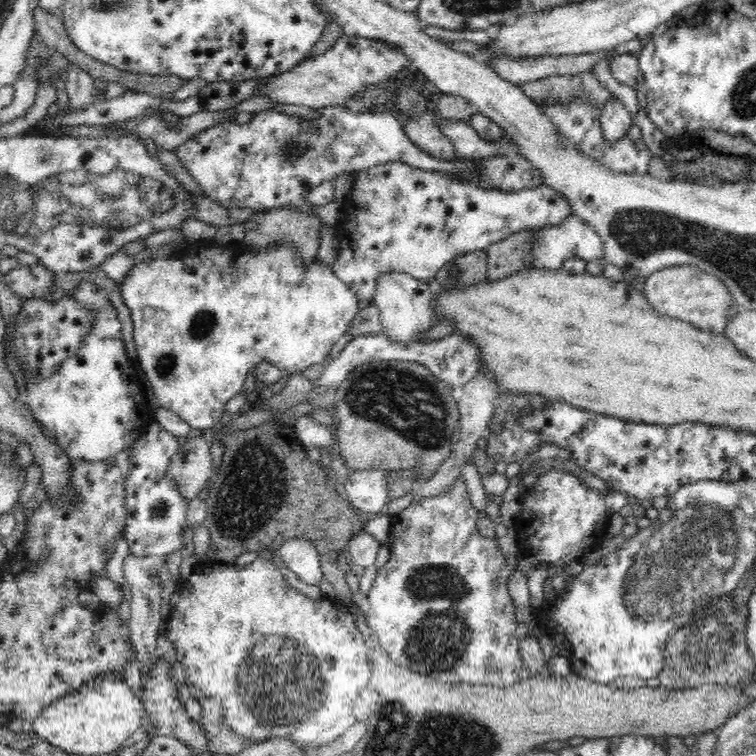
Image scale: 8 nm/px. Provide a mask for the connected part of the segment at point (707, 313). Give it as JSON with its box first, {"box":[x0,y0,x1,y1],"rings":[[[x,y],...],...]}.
{"box":[640,265,739,333],"rings":[[[693,265],[658,270],[658,272],[650,274],[640,288],[656,312],[670,318],[690,322],[694,329],[706,333],[723,333],[728,320],[739,310],[739,306],[733,302],[727,286],[723,282],[712,274],[698,270]]]}

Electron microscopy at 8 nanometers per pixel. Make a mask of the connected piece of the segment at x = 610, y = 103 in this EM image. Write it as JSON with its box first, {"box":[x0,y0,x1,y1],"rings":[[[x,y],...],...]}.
{"box":[601,94,633,140],"rings":[[[611,94],[601,108],[601,125],[606,139],[614,140],[626,136],[633,123],[624,103],[615,94]]]}

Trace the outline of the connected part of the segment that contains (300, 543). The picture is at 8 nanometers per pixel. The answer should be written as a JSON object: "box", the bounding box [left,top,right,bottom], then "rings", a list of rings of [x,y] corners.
{"box":[280,538,323,586],"rings":[[[304,538],[302,540],[290,540],[280,548],[281,560],[290,572],[310,586],[317,586],[323,579],[323,569],[321,568],[319,552],[311,541]]]}

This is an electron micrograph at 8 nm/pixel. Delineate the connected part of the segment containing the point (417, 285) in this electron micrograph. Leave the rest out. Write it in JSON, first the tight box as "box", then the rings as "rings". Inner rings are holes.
{"box":[371,272,438,342],"rings":[[[382,272],[375,282],[374,296],[371,303],[380,309],[385,335],[391,340],[401,342],[426,342],[418,340],[418,334],[438,325],[433,316],[433,294],[423,280],[398,272]]]}

